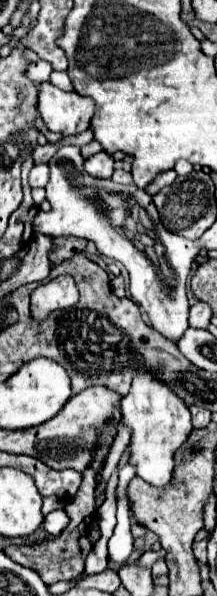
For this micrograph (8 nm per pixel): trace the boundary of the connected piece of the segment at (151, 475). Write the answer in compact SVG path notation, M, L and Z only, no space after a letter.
M140 370L130 386L130 392L122 398L122 420L132 428L130 462L138 468L138 476L154 486L166 486L172 478L172 454L178 450L192 430L190 410L170 384L156 378L148 370Z

